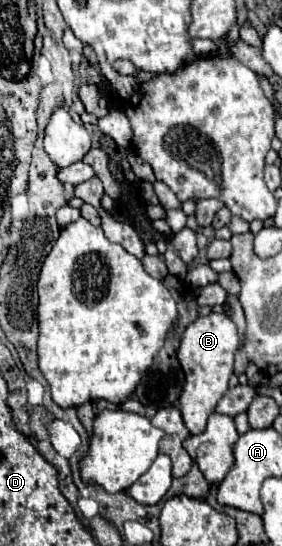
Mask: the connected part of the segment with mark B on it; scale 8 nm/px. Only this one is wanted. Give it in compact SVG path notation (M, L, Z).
M226 314L198 316L184 332L178 360L186 374L186 384L178 398L178 408L182 412L184 424L190 434L200 434L206 428L208 416L214 412L218 400L228 392L228 380L234 374L234 354L238 350L238 330L236 324Z

